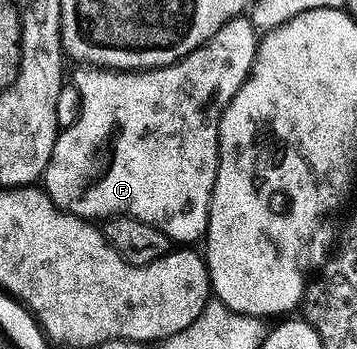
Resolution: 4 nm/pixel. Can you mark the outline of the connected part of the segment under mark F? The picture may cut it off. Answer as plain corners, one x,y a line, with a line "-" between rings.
247,17
225,21
225,25
221,25
221,29
217,29
217,33
213,33
213,37
209,37
209,41
205,41
197,49
193,49
193,53
189,53
184,59
178,59
177,62
170,63
167,67
153,67
140,72
117,71
93,66
79,69
83,71
77,72
73,79
73,85
79,91
79,116
73,125
60,130
59,136
55,138
51,160
47,163
41,176
42,186
52,201
62,211
68,211
70,215
80,215
82,219
106,221
112,217
126,217
145,221
149,225
161,229
161,233
165,233
168,239
179,245
194,244
191,243
194,239
202,240
207,234
209,205
219,164
219,122
229,101
233,101
237,89
241,89
241,85
247,80
251,66
255,64
255,51
259,47
260,36
255,35
256,24
252,23
247,20

